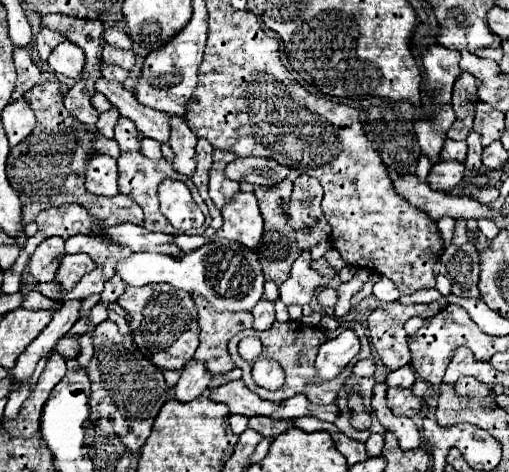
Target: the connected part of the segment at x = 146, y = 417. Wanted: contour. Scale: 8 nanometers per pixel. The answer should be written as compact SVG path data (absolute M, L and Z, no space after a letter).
M104 320L94 328L92 346L92 368L86 368L86 374L92 382L92 394L88 400L90 420L104 432L116 434L128 452L140 454L140 448L150 436L154 418L168 400L168 386L164 376L152 362L142 358L132 342L126 340L118 326L110 320Z

